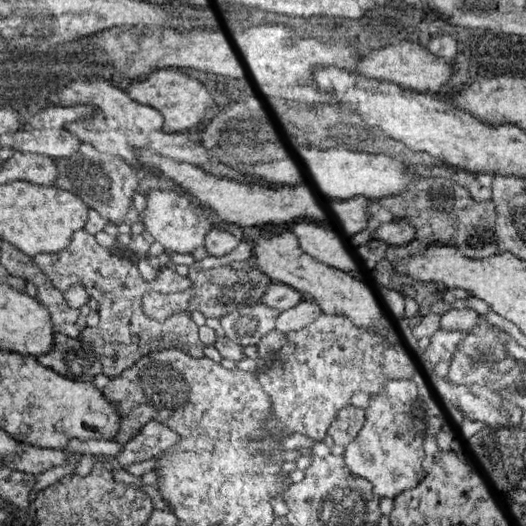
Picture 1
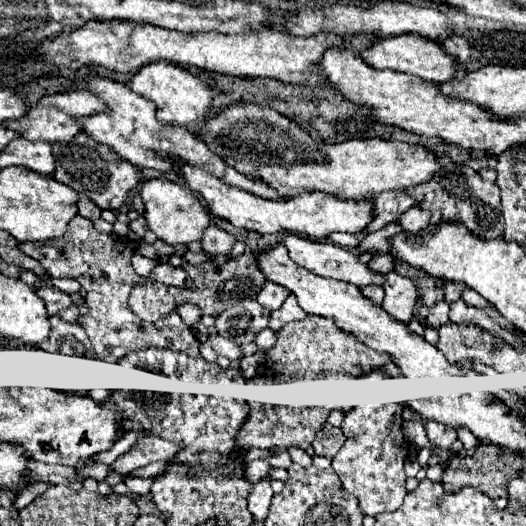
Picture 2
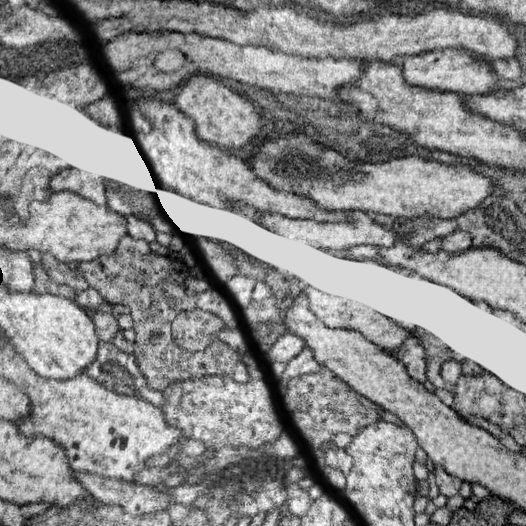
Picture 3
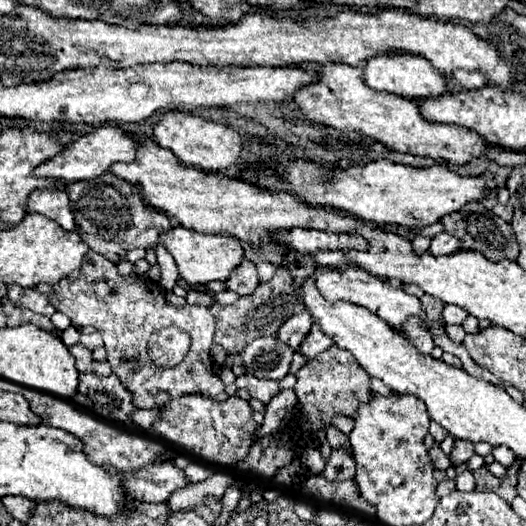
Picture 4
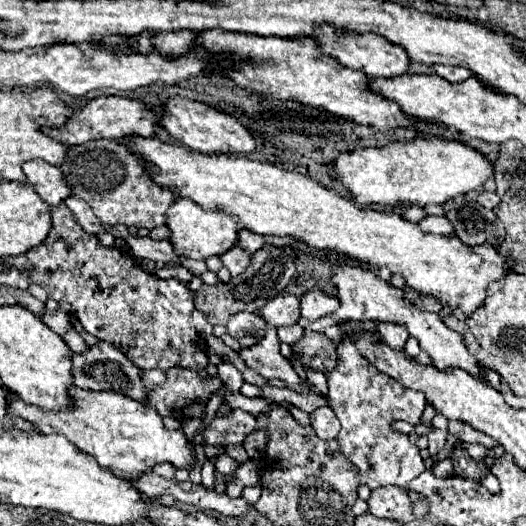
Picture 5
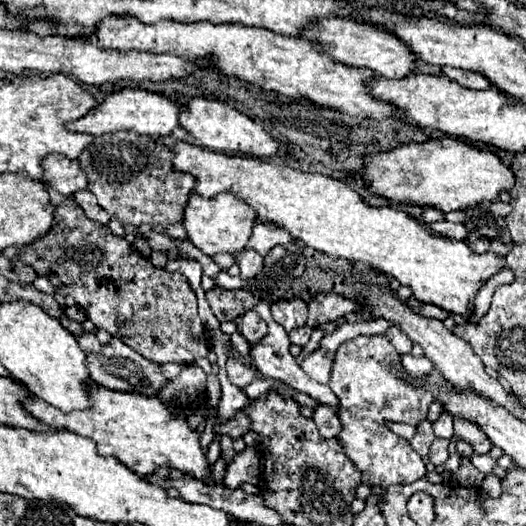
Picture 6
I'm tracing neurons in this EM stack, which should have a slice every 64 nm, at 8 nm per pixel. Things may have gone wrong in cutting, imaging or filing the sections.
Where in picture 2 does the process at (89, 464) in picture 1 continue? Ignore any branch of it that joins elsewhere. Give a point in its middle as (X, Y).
(99, 471)

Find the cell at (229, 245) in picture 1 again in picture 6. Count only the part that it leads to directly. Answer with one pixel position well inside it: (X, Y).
(252, 263)

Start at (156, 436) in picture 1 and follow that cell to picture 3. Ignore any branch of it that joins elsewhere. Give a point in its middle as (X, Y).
(320, 404)

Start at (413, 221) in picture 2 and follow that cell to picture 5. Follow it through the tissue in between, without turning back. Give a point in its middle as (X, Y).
(443, 226)

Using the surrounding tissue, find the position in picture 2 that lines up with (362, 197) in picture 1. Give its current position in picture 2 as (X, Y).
(378, 187)

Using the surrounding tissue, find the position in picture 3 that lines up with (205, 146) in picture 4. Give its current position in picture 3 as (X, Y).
(230, 126)

